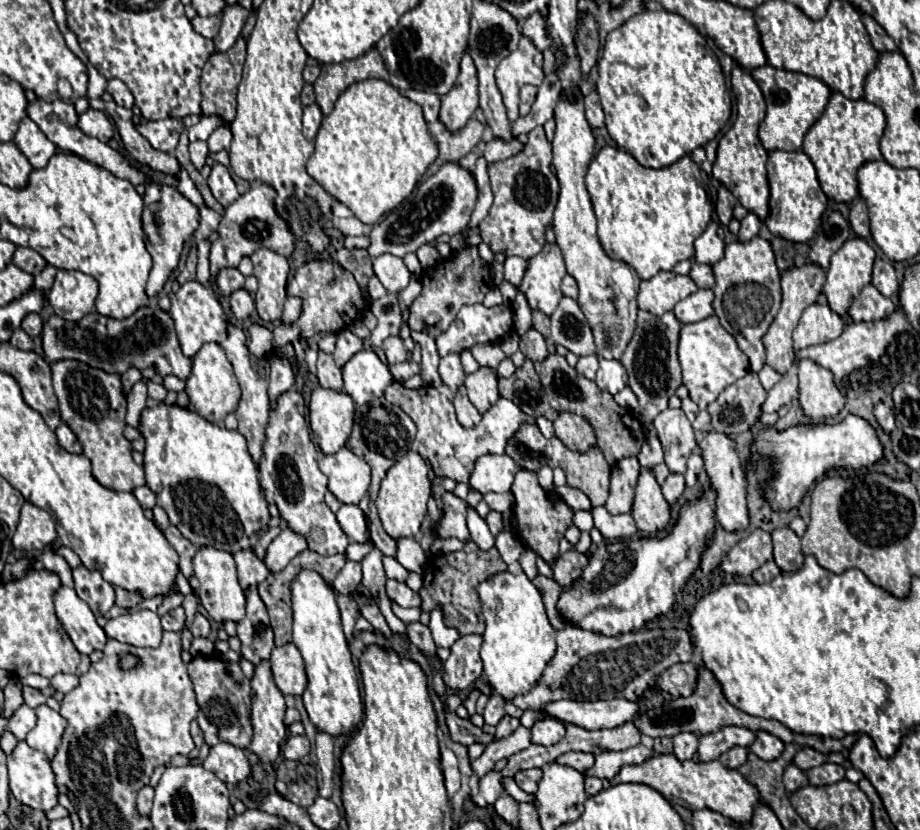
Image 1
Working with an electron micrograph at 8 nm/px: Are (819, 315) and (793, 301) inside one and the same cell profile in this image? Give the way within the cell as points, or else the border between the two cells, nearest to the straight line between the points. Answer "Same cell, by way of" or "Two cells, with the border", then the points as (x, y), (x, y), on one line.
Two cells, with the border (795, 351), (793, 347), (794, 330), (804, 310), (809, 305), (817, 303)

